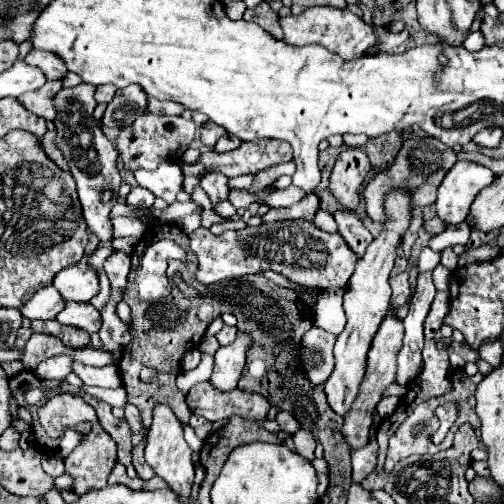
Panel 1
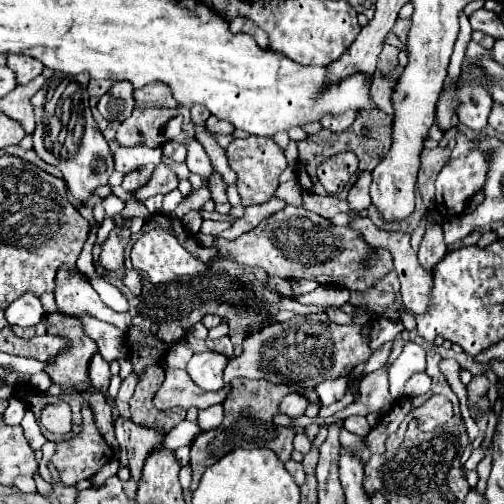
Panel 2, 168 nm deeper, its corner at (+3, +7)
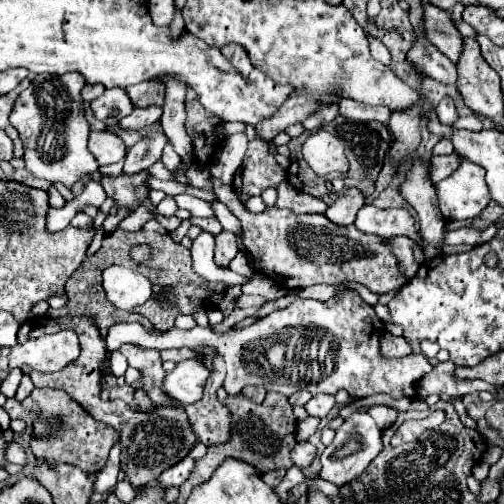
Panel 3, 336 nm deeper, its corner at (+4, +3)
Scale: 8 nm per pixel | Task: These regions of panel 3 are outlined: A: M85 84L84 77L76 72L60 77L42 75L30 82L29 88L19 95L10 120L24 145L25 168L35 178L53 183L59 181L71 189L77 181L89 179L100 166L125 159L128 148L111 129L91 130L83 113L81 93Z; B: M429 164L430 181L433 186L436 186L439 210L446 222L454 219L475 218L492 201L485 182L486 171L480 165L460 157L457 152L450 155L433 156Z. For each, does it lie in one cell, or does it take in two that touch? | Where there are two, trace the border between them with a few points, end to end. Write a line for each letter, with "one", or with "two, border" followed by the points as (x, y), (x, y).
A: two, border (92, 130), (88, 134), (87, 148), (99, 166)
B: two, border (461, 157), (457, 166), (436, 186)

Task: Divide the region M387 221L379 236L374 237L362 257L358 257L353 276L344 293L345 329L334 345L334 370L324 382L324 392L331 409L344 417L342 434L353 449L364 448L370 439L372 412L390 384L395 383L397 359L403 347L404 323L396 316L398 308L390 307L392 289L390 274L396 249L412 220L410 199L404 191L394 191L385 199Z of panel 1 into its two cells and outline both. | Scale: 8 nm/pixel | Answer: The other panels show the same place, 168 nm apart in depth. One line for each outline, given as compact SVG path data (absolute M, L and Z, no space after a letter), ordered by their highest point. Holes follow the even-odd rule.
M394 191L385 199L387 221L382 224L379 236L374 237L362 257L358 257L353 276L344 293L343 309L346 314L345 329L337 335L334 345L334 370L324 382L324 392L331 409L341 417L348 415L359 395L368 364L368 353L373 337L389 308L392 289L390 274L396 259L396 249L412 220L410 199L404 191Z
M390 307L385 318L379 326L376 335L373 337L372 346L368 353L368 364L365 378L362 380L361 389L352 410L344 416L342 434L353 449L364 448L370 439L372 427L372 412L376 411L377 403L381 400L383 392L390 384L395 383L397 374L397 359L401 347L403 347L404 323L403 319L396 316L398 308Z

